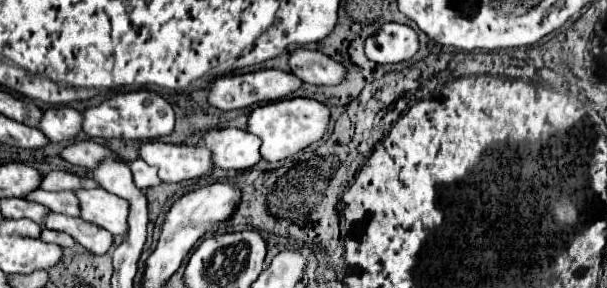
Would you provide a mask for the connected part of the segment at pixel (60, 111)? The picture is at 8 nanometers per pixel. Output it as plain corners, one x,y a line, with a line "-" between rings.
73,107
47,109
39,121
39,129
55,143
67,143
79,137
83,113

